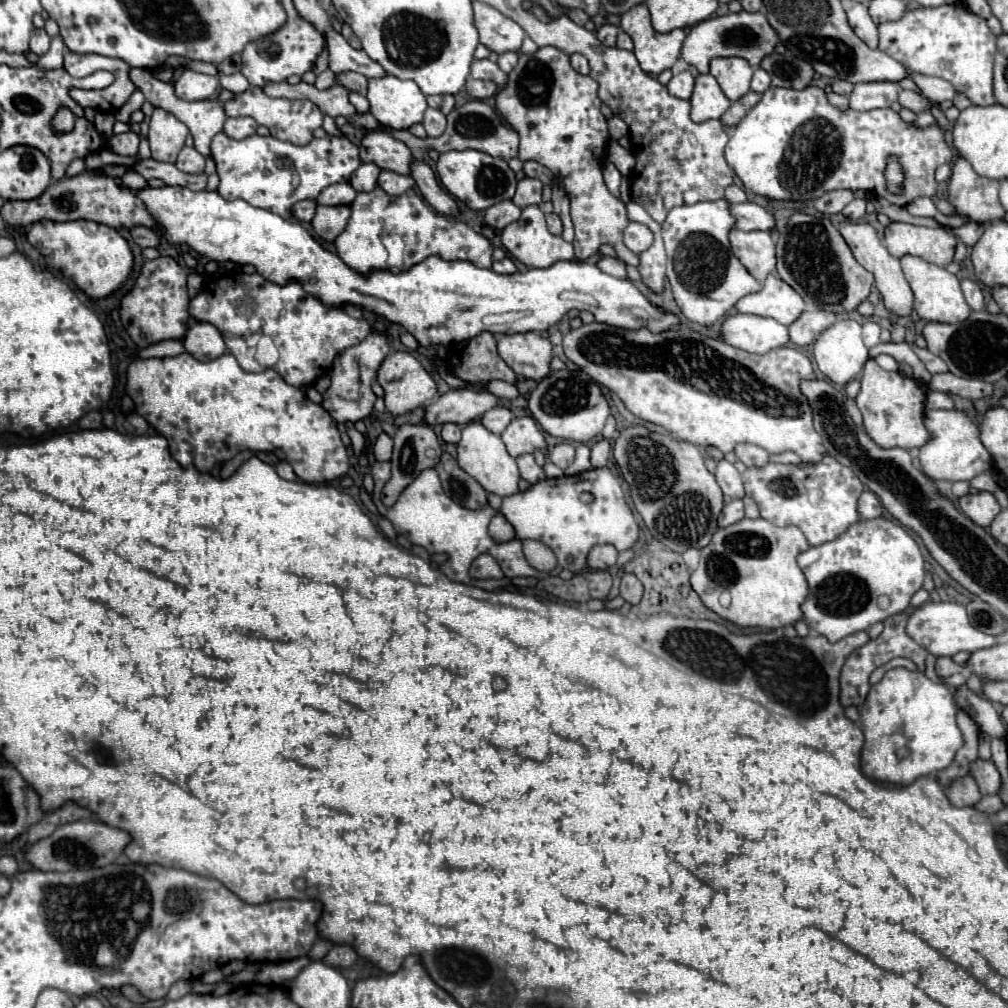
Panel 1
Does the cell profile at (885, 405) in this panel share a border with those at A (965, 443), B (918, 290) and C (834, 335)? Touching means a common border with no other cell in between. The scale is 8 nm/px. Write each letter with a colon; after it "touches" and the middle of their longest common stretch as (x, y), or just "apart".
A: touches (927, 429)
B: apart
C: touches (862, 368)

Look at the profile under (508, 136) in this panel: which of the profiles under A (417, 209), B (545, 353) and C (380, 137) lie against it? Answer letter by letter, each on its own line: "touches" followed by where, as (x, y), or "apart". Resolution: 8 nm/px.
A: apart
B: apart
C: touches (399, 140)

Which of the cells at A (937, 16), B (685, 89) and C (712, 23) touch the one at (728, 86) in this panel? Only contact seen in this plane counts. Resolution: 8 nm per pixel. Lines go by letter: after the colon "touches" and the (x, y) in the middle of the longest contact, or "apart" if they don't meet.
A: apart
B: apart
C: touches (730, 56)

